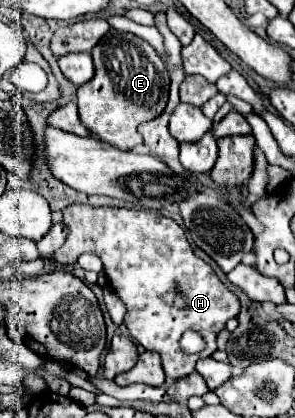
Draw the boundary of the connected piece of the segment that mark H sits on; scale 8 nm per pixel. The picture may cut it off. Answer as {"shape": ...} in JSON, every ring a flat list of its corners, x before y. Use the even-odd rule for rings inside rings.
{"shape":[[69,205,63,211,61,219,69,227,67,241,63,247,59,247,53,253,53,259,61,265,65,265,65,251,93,251,103,261,103,269,109,277,109,283,113,291,123,299,127,305,125,313,125,325,131,333,131,337,141,343,147,351,157,351,163,361,163,369,167,375,167,383,175,381,179,377,185,377,195,369,195,363,199,357,211,357,217,351,215,337,225,327,225,323,233,317,237,317,241,305,239,299,219,281,215,271,199,259,187,237,185,231,169,217,159,215,155,211,147,209,121,209,121,207,91,207,91,205],[187,329,195,329,203,335,207,341,207,347,197,355,187,355,179,349,179,339]]}

